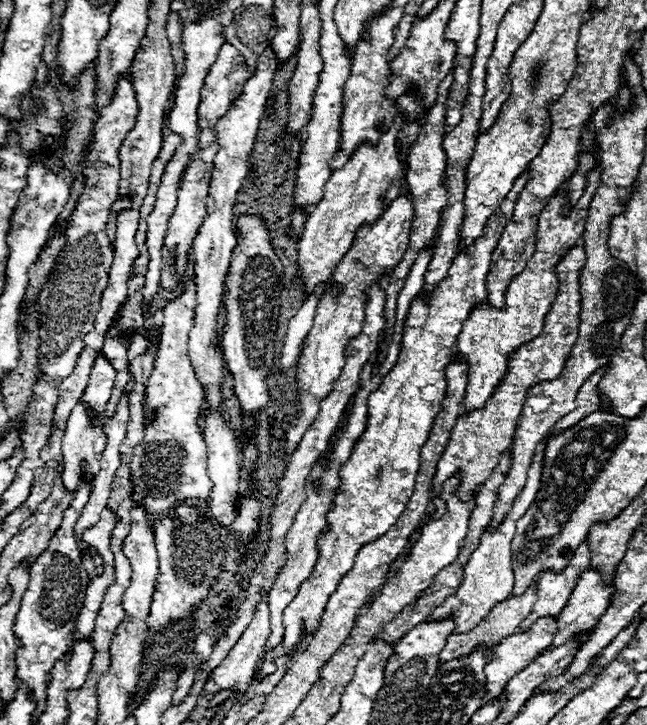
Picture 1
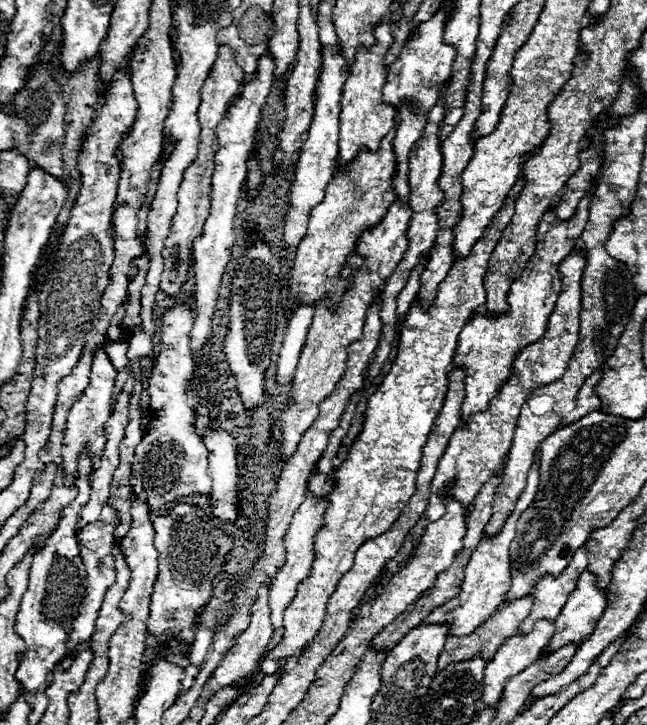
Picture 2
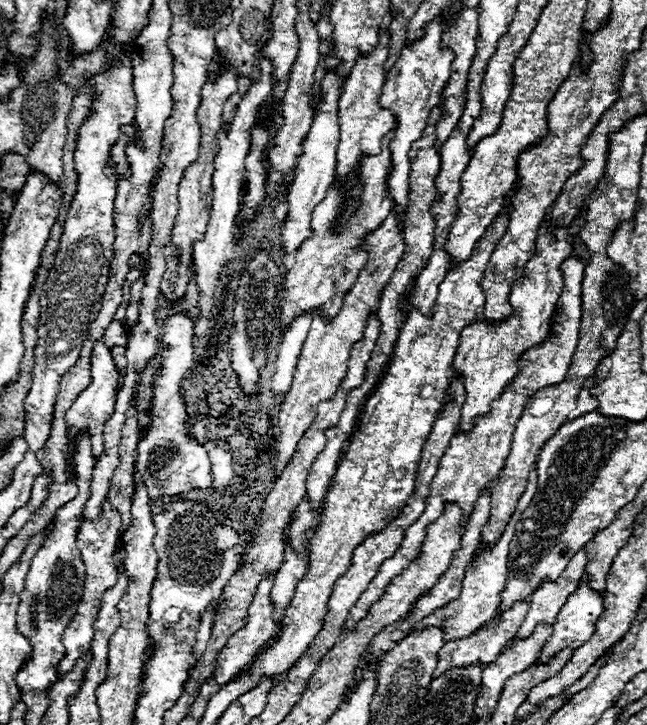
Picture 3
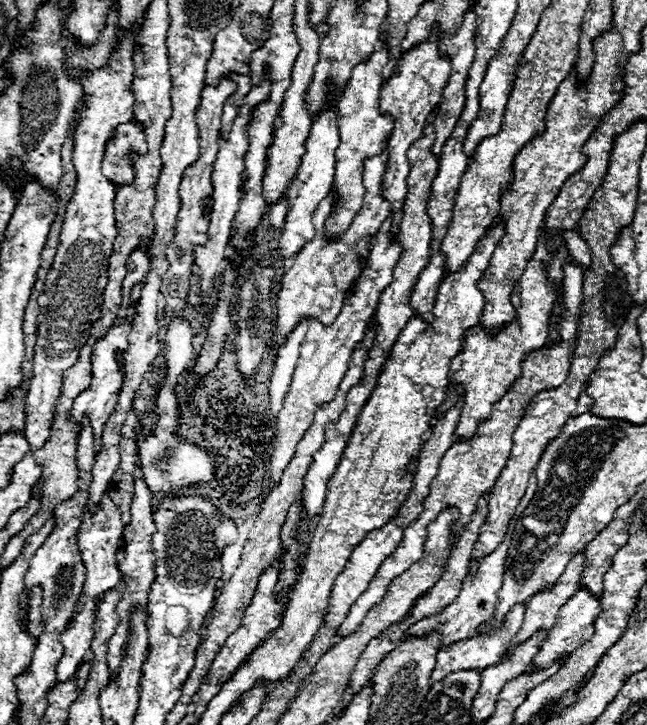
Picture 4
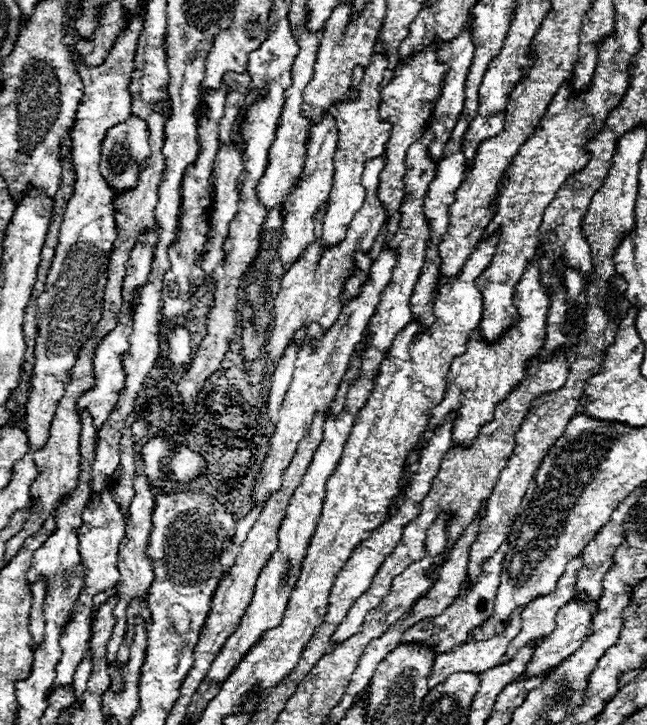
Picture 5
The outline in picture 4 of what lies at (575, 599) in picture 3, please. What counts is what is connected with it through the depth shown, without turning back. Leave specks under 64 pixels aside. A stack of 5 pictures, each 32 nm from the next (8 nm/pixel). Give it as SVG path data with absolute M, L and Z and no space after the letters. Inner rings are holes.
M580 588L558 612L548 640L540 646L532 668L548 668L564 652L574 652L594 634L594 620L600 614L600 598Z

